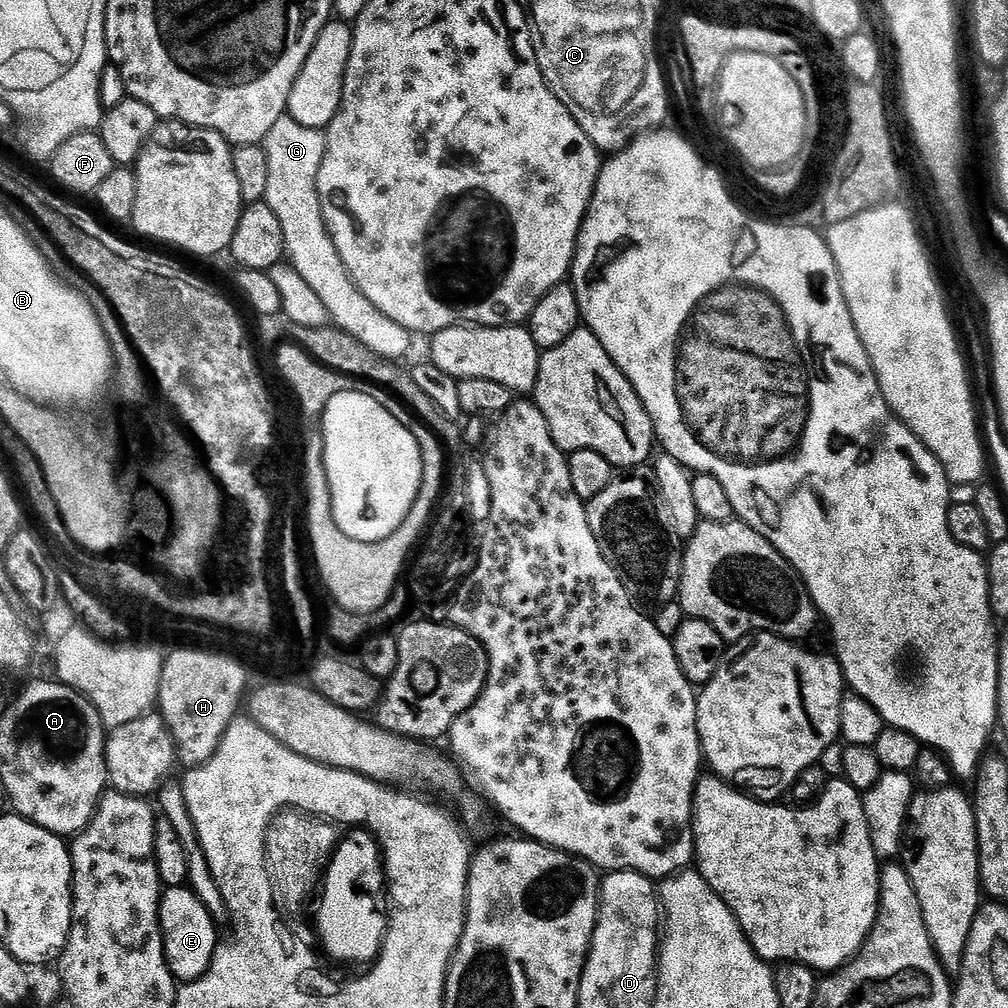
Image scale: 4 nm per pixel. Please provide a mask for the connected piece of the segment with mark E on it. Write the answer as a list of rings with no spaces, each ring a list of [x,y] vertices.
[[[164,888],[160,897],[160,929],[164,935],[164,957],[177,981],[196,980],[210,966],[216,953],[218,935],[217,921],[206,910],[206,906],[196,897],[191,888]]]

